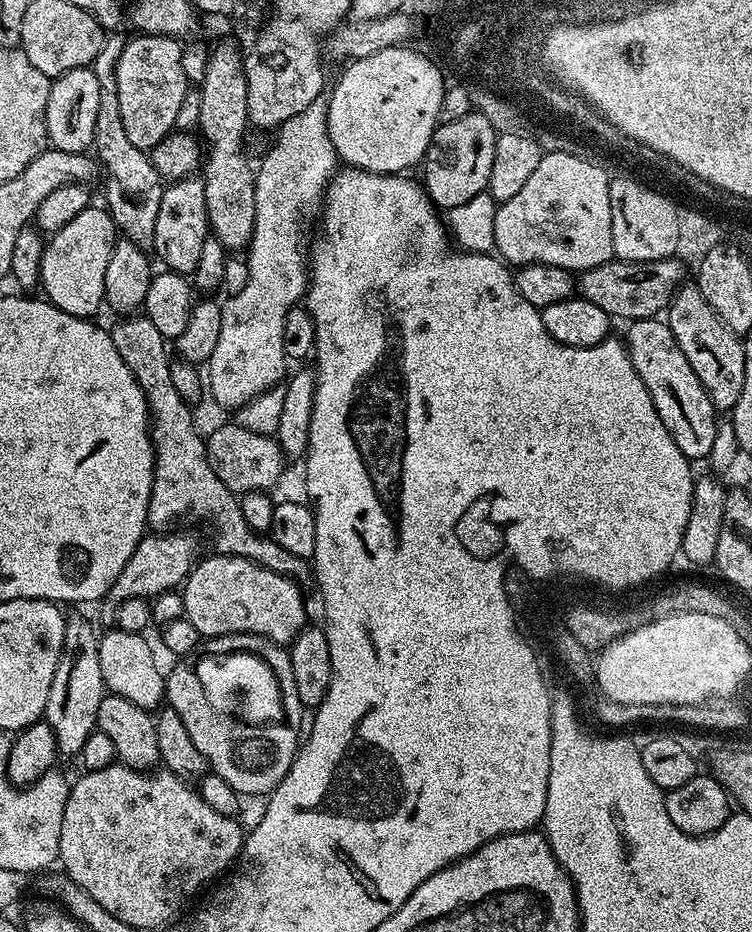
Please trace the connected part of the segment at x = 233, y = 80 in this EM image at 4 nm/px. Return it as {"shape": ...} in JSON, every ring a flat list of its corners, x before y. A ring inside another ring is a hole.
{"shape":[[232,40,211,45,206,74,198,85,202,98,199,135,204,135,206,159,202,179,206,194,206,214,211,235,229,253,243,253,254,234,254,190,256,178,253,165,248,165,244,152,244,128,249,127,246,102,246,74,242,48],[201,132,201,133,200,133],[208,143,208,148,207,144]]}

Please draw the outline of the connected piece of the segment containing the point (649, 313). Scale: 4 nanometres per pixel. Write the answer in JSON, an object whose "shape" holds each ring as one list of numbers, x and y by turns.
{"shape":[[680,258,634,262,633,260,607,260,602,266,588,268,578,276,578,292,594,306,600,307,609,318,616,316,623,322,651,320,667,309,668,303,685,283,684,264]]}

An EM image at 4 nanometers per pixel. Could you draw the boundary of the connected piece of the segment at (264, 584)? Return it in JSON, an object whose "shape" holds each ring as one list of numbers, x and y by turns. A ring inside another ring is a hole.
{"shape":[[216,554,211,555,204,561,201,559,182,584,184,616,194,626,194,630,198,630,204,638,237,636,244,632,248,636,264,636,281,646,290,645,309,623,308,612,304,609,304,596,300,593,301,585,292,577,266,570,252,560,237,556,221,558]]}

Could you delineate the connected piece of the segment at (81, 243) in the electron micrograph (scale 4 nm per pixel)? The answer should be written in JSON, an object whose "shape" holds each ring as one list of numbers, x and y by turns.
{"shape":[[89,206,82,210,62,230,47,237,40,263,39,287,44,288,43,295,58,310,85,318,95,317,100,304,105,303,104,283,106,282,106,262,118,239,118,227,112,220,107,207]]}

